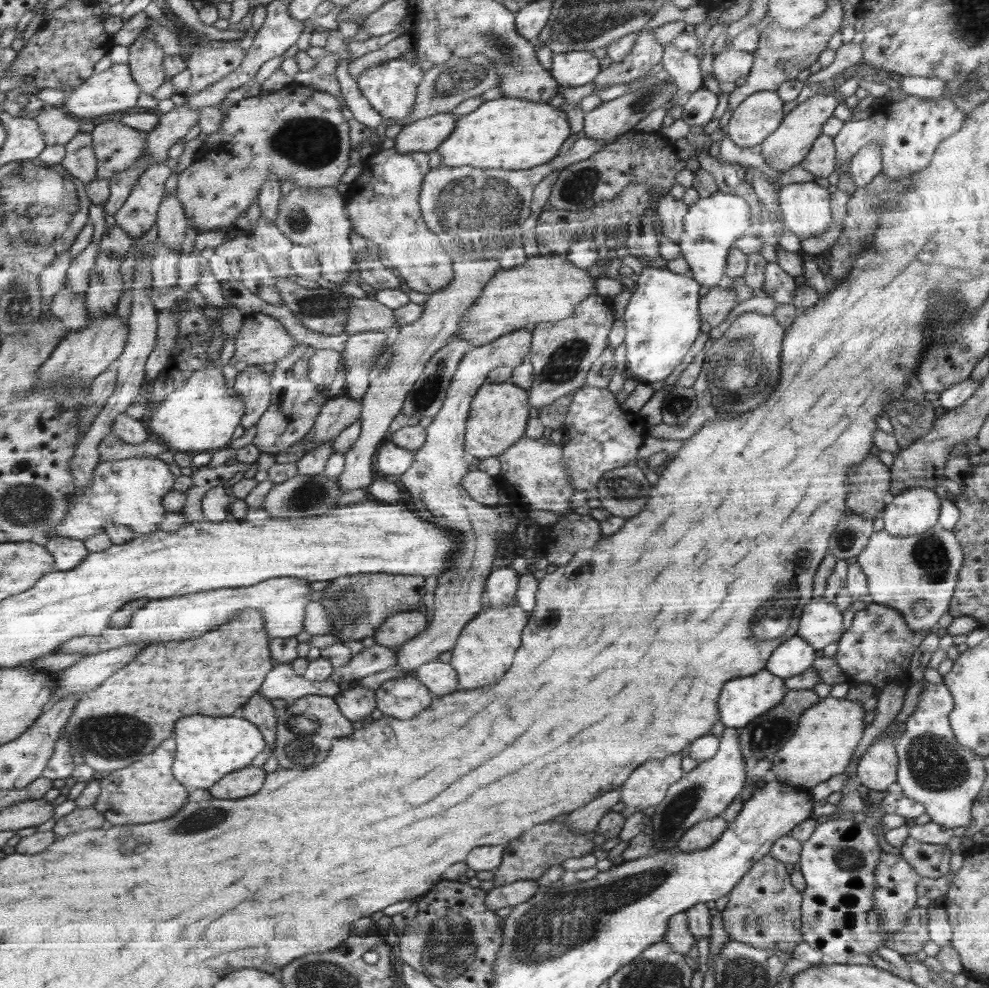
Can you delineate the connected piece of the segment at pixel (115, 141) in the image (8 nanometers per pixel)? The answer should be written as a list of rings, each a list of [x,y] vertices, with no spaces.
[[[103,119],[97,122],[96,128],[91,132],[94,137],[95,149],[99,164],[99,177],[110,179],[116,174],[129,169],[138,159],[145,158],[148,151],[149,132],[138,128],[132,128],[119,120]]]

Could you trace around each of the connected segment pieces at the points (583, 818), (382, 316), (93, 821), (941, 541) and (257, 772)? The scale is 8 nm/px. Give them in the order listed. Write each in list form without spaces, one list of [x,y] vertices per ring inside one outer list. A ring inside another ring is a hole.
[[[610,790],[590,804],[574,810],[568,818],[566,824],[570,824],[569,829],[576,834],[589,833],[596,830],[602,817],[609,813],[612,806],[616,806],[621,801],[621,792],[619,790]]]
[[[351,296],[345,331],[353,335],[370,330],[383,331],[392,328],[397,322],[393,312],[394,309],[384,306],[376,299],[372,300],[368,297],[359,299]]]
[[[95,806],[77,808],[72,814],[59,819],[53,829],[57,838],[62,839],[78,832],[102,828],[106,820],[107,818]]]
[[[940,525],[929,528],[927,532],[914,537],[893,536],[883,529],[870,536],[866,548],[856,556],[856,562],[861,566],[868,580],[869,601],[897,609],[904,615],[914,632],[922,632],[930,631],[932,626],[940,620],[940,616],[950,608],[950,600],[958,582],[958,570],[963,565],[963,553],[951,530],[946,530]]]
[[[252,765],[250,768],[242,768],[242,772],[232,772],[230,776],[226,776],[226,780],[222,780],[222,784],[214,784],[214,788],[210,788],[210,794],[214,798],[252,796],[264,786],[264,778],[266,772]]]

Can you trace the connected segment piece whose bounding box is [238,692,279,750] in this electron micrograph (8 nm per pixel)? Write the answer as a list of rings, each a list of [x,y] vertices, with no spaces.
[[[258,692],[258,696],[252,696],[249,702],[250,704],[246,704],[244,708],[240,709],[238,716],[253,721],[264,734],[266,746],[275,750],[277,745],[278,705],[265,699],[261,692]]]

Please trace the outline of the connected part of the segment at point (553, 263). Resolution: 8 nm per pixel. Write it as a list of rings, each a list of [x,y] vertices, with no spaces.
[[[536,255],[527,257],[527,261],[511,269],[503,269],[495,274],[479,294],[477,300],[469,306],[459,322],[459,330],[451,336],[468,341],[473,347],[492,343],[502,335],[524,329],[526,324],[534,322],[558,322],[573,315],[583,300],[594,294],[597,278],[590,278],[587,270],[578,268],[559,255]]]

